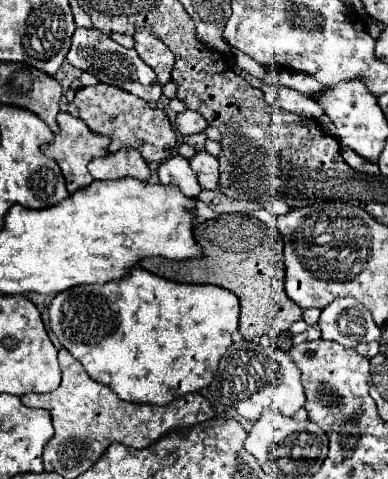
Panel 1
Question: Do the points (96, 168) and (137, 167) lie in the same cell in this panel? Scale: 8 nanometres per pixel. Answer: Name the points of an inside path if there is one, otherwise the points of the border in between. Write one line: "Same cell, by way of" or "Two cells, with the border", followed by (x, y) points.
Same cell, by way of (116, 164)

